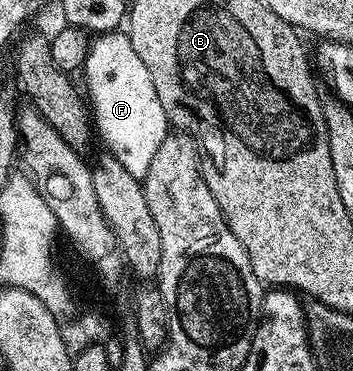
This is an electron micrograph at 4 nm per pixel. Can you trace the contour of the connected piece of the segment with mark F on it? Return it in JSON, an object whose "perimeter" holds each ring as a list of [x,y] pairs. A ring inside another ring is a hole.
{"perimeter":[[[107,31],[100,36],[103,38],[95,50],[92,48],[86,54],[81,69],[82,72],[87,72],[86,96],[89,98],[95,93],[89,99],[94,128],[98,135],[100,133],[103,136],[104,143],[115,152],[112,153],[114,160],[127,167],[131,165],[130,161],[135,161],[143,152],[148,152],[152,144],[151,116],[157,113],[157,109],[153,104],[151,80],[141,59],[137,59],[137,51],[133,51],[131,42],[122,32],[115,32],[119,31]]]}

